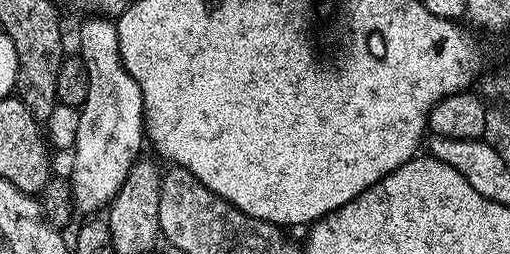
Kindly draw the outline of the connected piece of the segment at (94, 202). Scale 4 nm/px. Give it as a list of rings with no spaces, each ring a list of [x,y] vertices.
[[[89,16],[86,17],[86,22],[81,26],[81,50],[79,50],[79,57],[87,64],[87,100],[79,108],[79,128],[77,129],[77,139],[71,151],[73,157],[73,176],[71,175],[72,183],[72,201],[73,209],[78,215],[93,216],[98,212],[104,211],[109,206],[113,198],[120,190],[120,186],[127,180],[128,172],[133,166],[135,155],[133,149],[137,146],[137,130],[139,134],[139,123],[145,117],[145,109],[143,108],[143,92],[139,88],[139,84],[135,84],[135,80],[125,71],[125,65],[121,59],[119,52],[119,32],[117,31],[117,23],[109,16]]]

